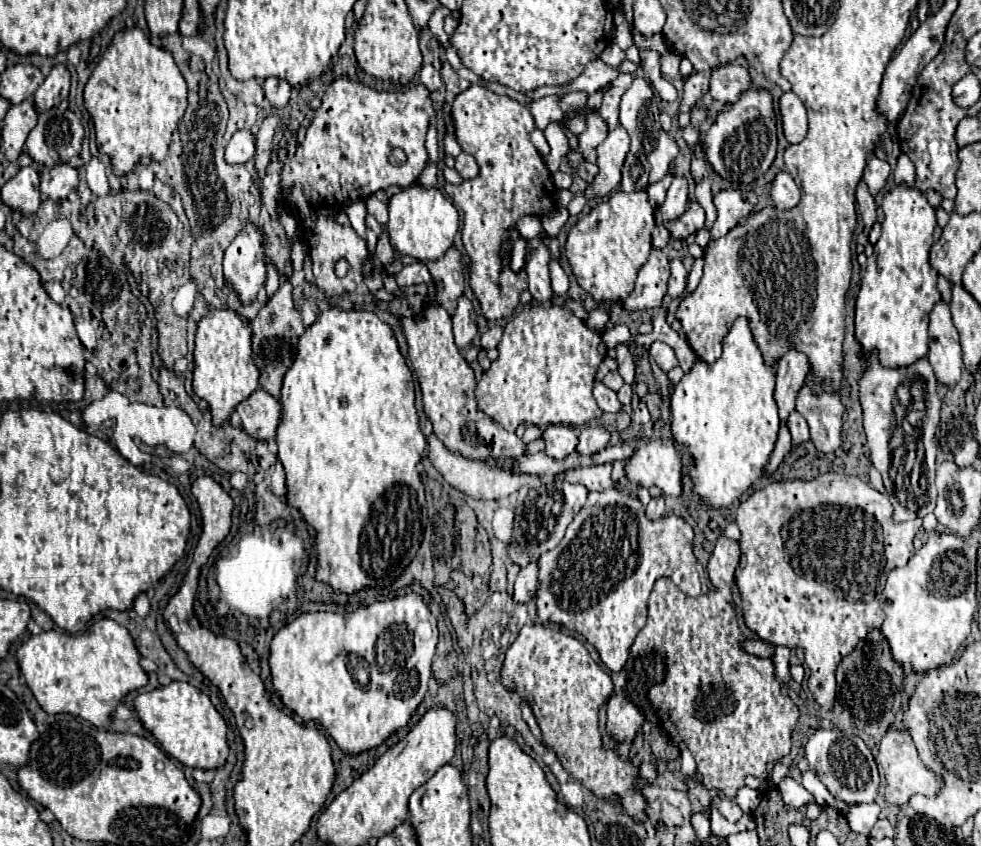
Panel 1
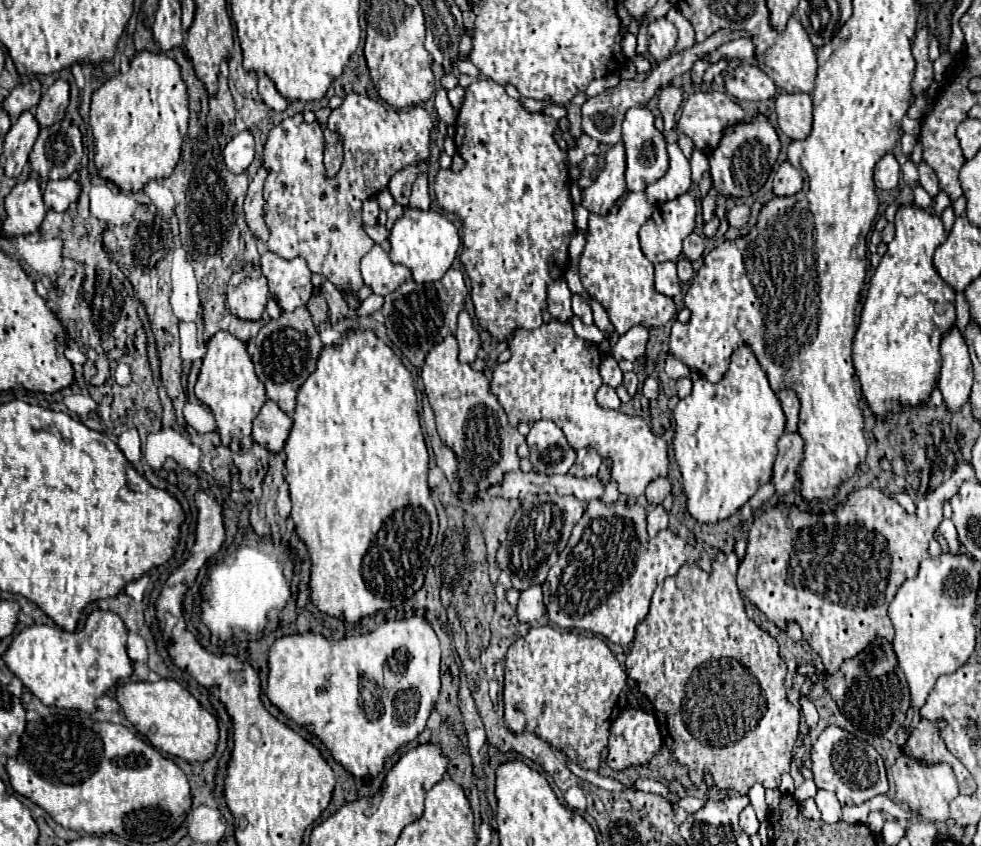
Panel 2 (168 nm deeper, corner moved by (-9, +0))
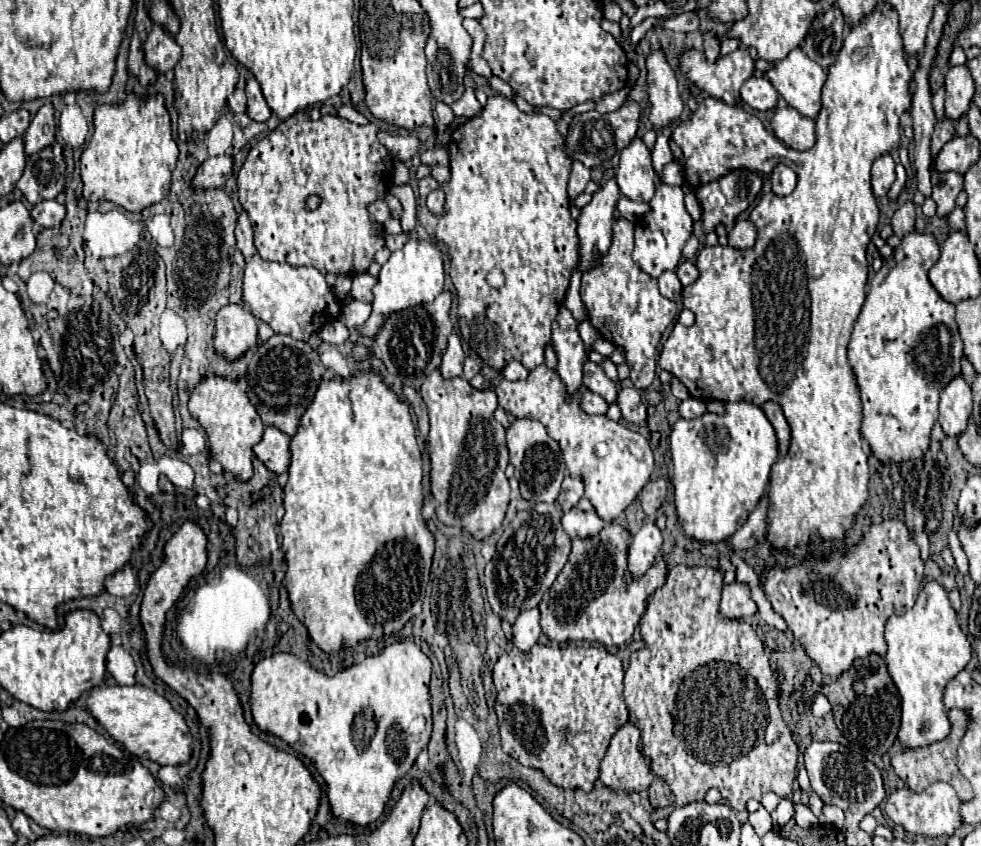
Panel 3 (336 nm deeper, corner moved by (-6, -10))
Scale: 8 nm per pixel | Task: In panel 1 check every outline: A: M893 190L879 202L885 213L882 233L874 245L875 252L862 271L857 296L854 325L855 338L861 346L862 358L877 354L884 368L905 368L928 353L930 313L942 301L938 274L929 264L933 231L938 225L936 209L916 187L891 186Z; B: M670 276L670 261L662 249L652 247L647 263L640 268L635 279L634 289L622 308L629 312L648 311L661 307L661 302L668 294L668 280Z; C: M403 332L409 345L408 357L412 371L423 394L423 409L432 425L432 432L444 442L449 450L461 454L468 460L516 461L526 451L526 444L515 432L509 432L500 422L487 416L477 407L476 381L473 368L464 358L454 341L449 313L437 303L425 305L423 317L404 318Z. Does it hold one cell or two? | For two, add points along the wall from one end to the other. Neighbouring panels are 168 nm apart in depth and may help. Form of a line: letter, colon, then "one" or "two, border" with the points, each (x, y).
A: one
B: one
C: one

